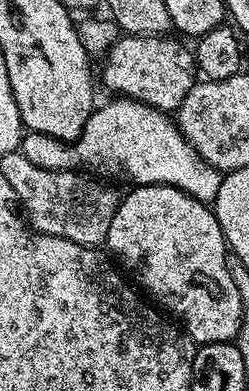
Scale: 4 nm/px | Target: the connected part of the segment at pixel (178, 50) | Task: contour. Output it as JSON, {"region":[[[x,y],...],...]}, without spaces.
{"region":[[[126,35],[104,56],[105,68],[99,71],[99,79],[106,83],[118,96],[136,99],[166,113],[176,112],[177,107],[191,93],[195,82],[195,59],[180,43],[165,35]]]}

